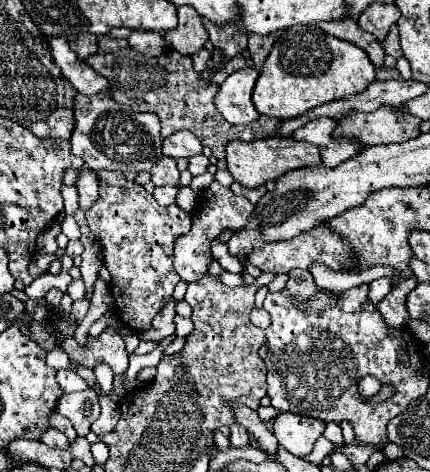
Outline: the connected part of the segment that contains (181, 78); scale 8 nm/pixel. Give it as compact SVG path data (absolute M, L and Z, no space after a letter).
M125 48L125 50L117 50L117 52L99 52L91 58L87 58L87 64L97 70L97 74L105 76L111 84L111 98L119 104L127 104L131 106L133 110L137 112L153 112L159 116L161 120L161 136L167 138L171 136L173 132L177 130L189 130L193 132L203 146L209 146L213 156L217 160L225 158L225 146L227 142L231 140L241 140L241 142L253 142L253 140L259 140L259 138L269 138L269 136L275 136L277 134L277 124L281 126L281 122L277 122L277 118L265 118L265 116L259 116L259 120L247 124L247 126L233 126L229 122L225 122L225 118L221 118L221 114L217 112L215 104L213 104L213 96L217 94L219 86L211 84L209 80L203 80L195 70L193 70L193 62L189 56L181 56L177 54L175 50L165 50L161 56L157 58L145 58L141 54L137 54L135 50L131 48Z

